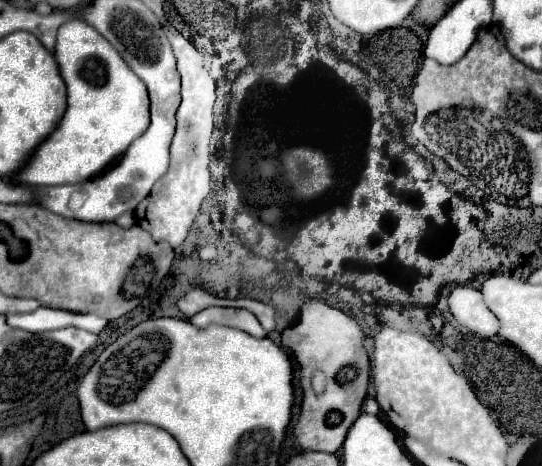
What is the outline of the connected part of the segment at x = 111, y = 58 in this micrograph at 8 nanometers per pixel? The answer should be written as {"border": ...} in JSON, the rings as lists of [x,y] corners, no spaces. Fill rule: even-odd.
{"border":[[[79,18],[67,20],[57,32],[55,60],[67,86],[67,112],[49,140],[29,158],[25,170],[17,176],[19,182],[55,186],[91,180],[117,164],[129,144],[149,128],[145,84],[91,24]]]}

